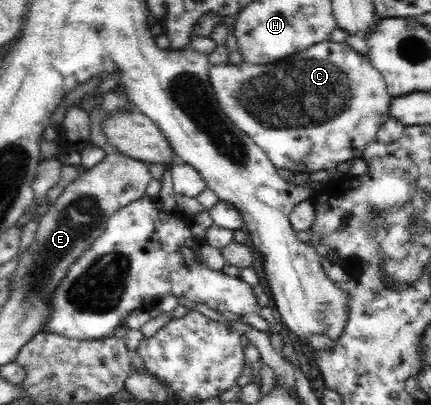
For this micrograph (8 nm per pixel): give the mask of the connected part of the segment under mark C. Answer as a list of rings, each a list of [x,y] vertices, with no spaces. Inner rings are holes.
[[[330,38],[313,44],[303,50],[297,52],[292,56],[286,56],[286,60],[274,61],[270,64],[260,64],[260,66],[248,66],[247,64],[241,65],[228,65],[222,63],[220,65],[210,65],[208,75],[210,75],[210,82],[216,95],[216,100],[222,110],[226,112],[226,115],[230,118],[230,121],[238,128],[247,134],[265,153],[268,160],[278,169],[295,171],[297,173],[306,172],[306,174],[314,174],[314,172],[320,172],[320,170],[328,170],[329,168],[335,168],[338,164],[350,160],[350,158],[362,158],[366,146],[375,140],[375,134],[377,130],[382,127],[383,122],[388,119],[388,105],[391,94],[386,90],[384,79],[382,75],[374,68],[365,55],[354,51],[345,41],[334,42]]]

